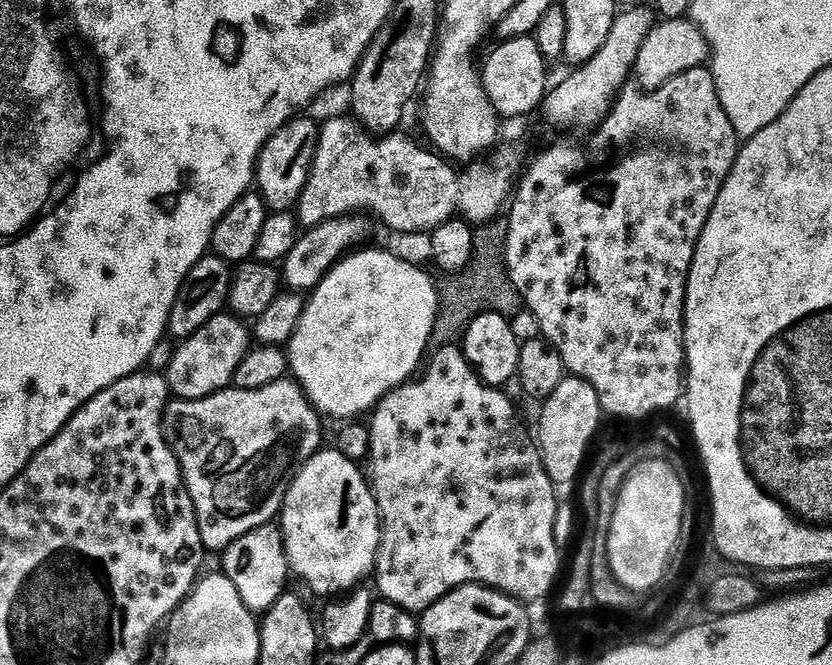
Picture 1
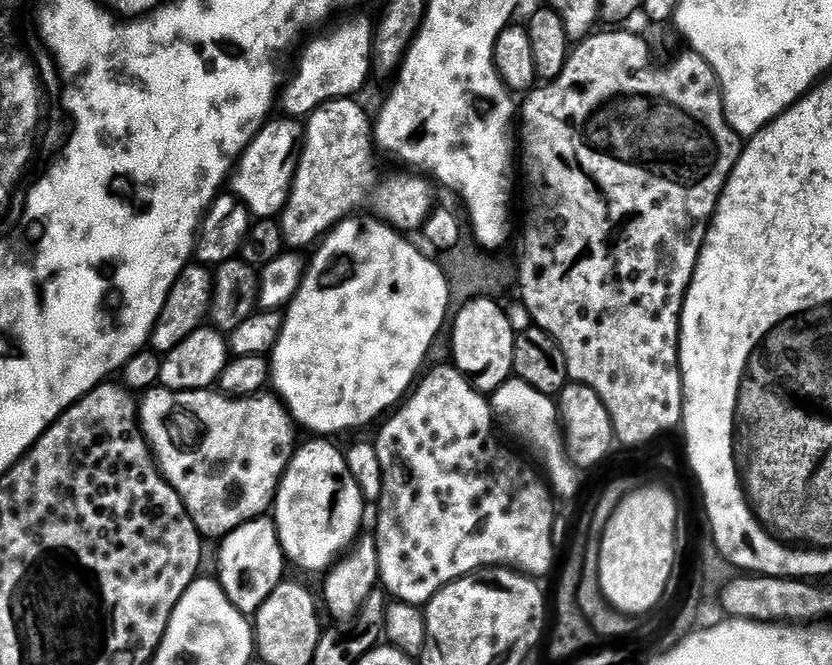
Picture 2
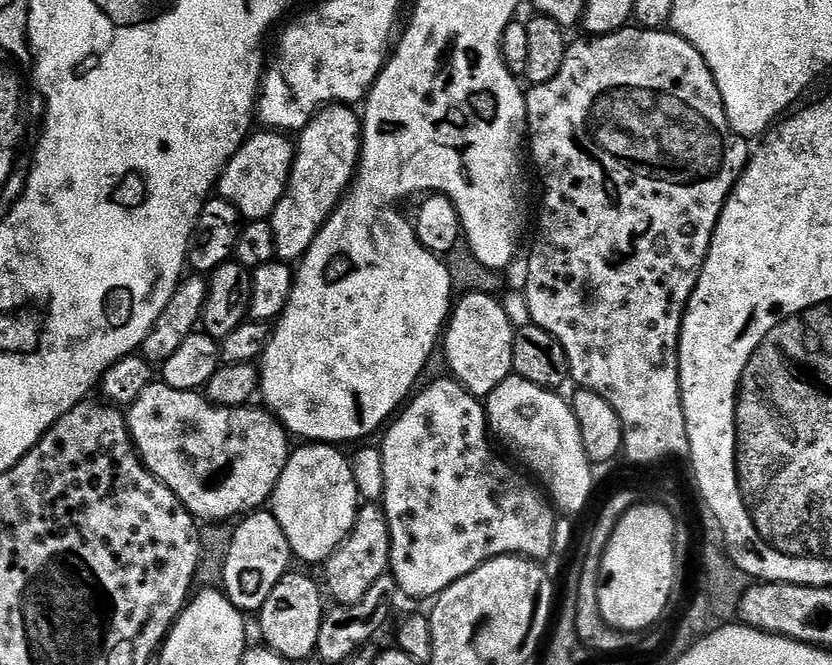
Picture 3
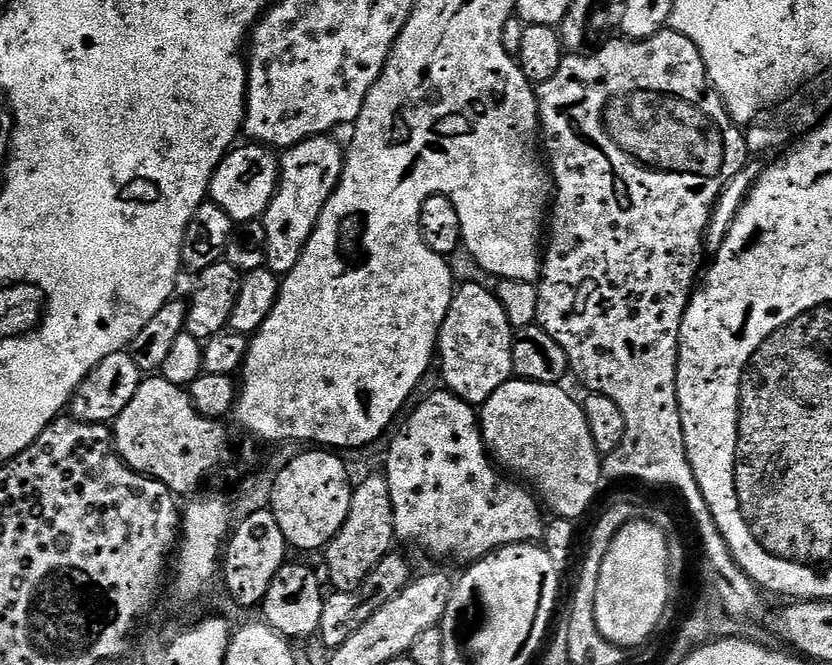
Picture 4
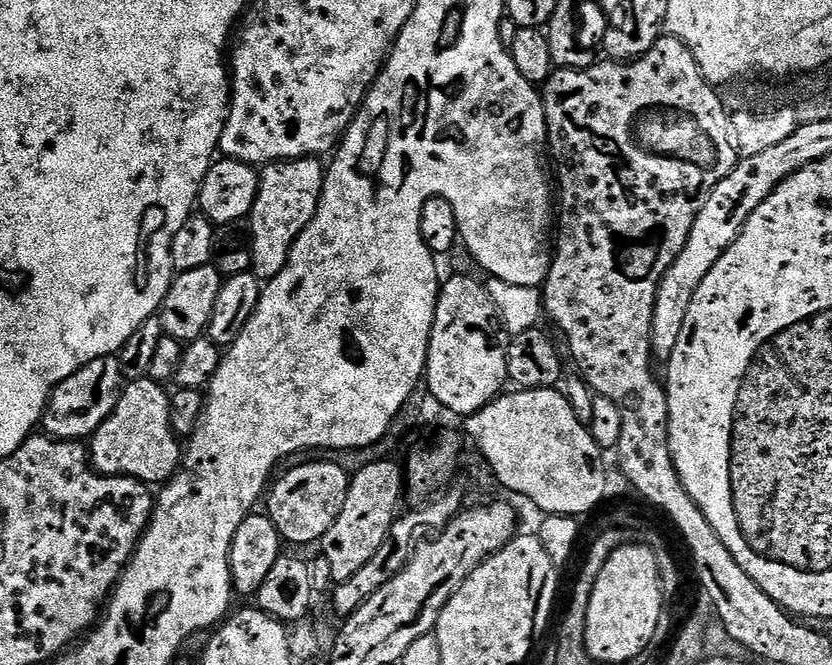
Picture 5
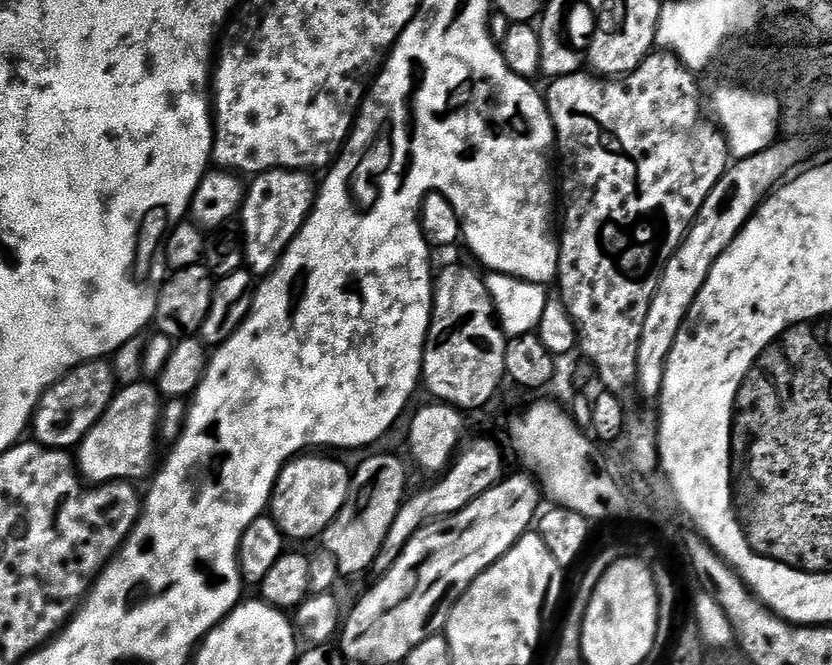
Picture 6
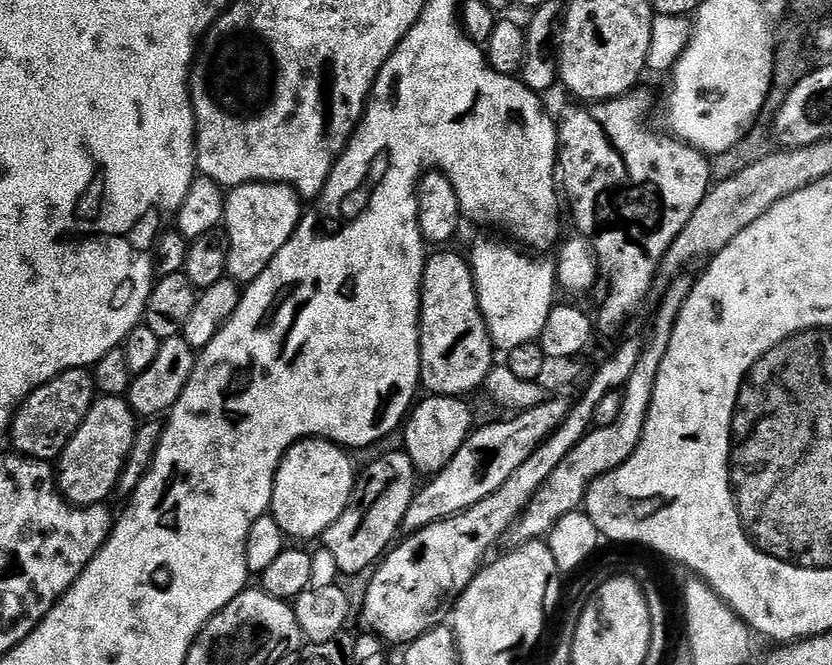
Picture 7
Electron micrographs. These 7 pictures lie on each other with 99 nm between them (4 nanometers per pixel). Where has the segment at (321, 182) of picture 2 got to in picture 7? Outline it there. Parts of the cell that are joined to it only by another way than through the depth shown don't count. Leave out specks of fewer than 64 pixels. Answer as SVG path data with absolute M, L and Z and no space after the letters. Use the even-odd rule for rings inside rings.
M243 184L231 189L224 201L223 231L228 233L230 241L230 258L228 259L228 276L241 286L247 286L270 266L272 259L286 246L286 242L296 233L296 227L300 225L302 209L300 209L302 197L295 188L288 184Z

